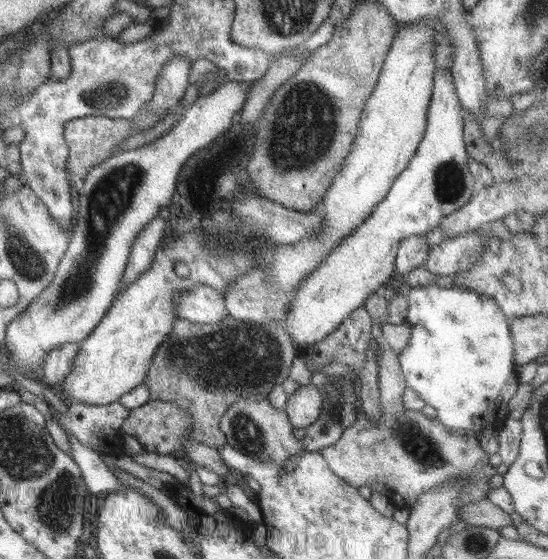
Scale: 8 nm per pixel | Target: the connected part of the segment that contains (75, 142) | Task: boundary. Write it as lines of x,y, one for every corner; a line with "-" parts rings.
86,116
69,120
63,127
63,136
69,147
67,172
71,176
70,182
78,185
92,167
111,157
114,154
114,148
117,148
129,136
134,135
132,120
112,119
104,116

